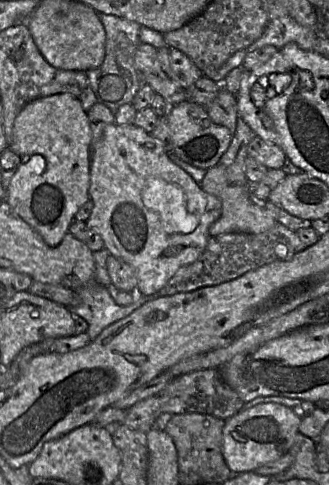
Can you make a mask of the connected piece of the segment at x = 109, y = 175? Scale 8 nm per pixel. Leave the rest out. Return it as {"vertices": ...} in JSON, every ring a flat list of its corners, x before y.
{"vertices":[[116,123,106,126,91,153,89,196,93,209,87,227,98,233,110,254,133,267,137,276,136,294,154,296,179,268,195,262,203,253,210,226,222,212,221,201,205,192,186,171,168,156,163,143,137,125]]}

